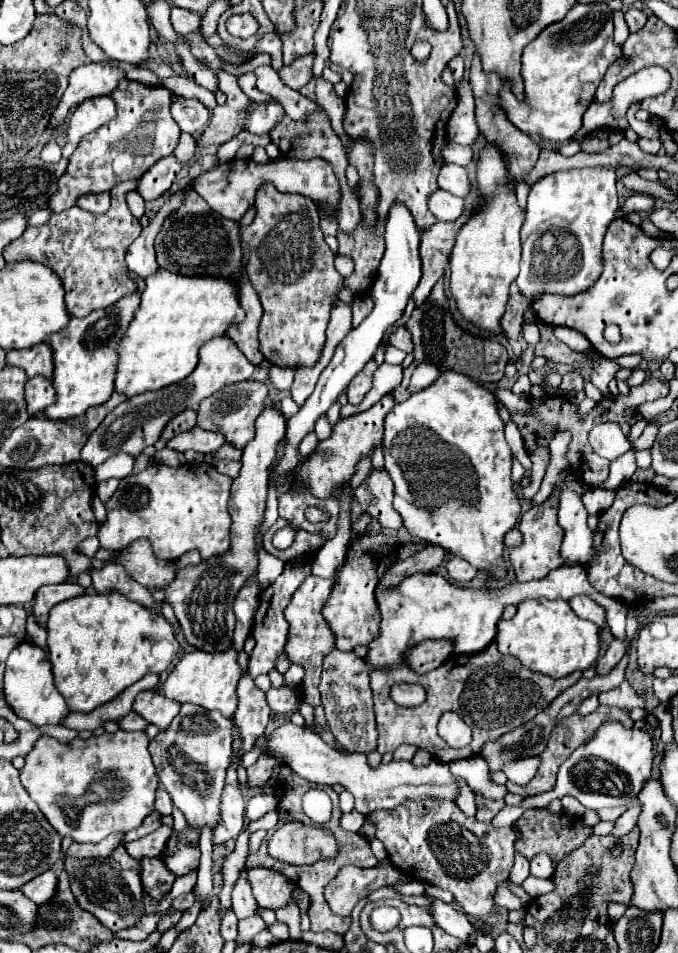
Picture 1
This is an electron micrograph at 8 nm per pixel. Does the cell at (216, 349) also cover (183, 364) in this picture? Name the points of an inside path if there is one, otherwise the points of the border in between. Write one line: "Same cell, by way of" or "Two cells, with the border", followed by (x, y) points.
Two cells, with the border (138, 394), (157, 391), (165, 386), (175, 385), (177, 382), (183, 381), (197, 367), (198, 353), (201, 346), (217, 336), (227, 335)

